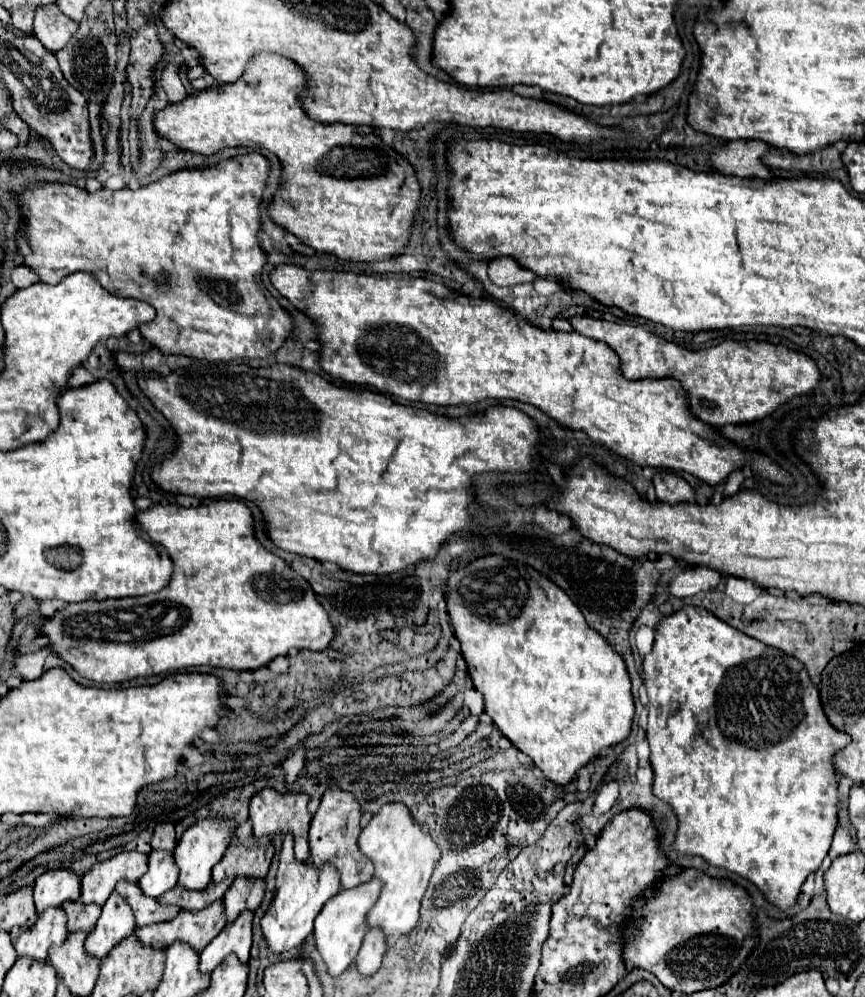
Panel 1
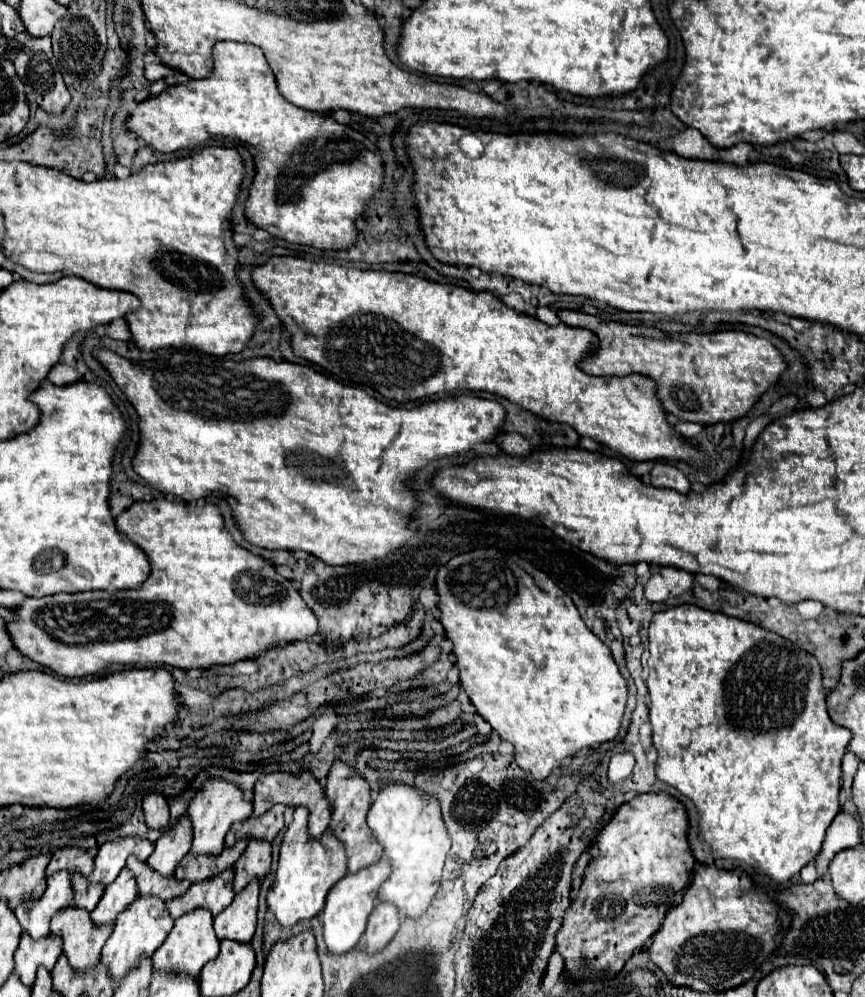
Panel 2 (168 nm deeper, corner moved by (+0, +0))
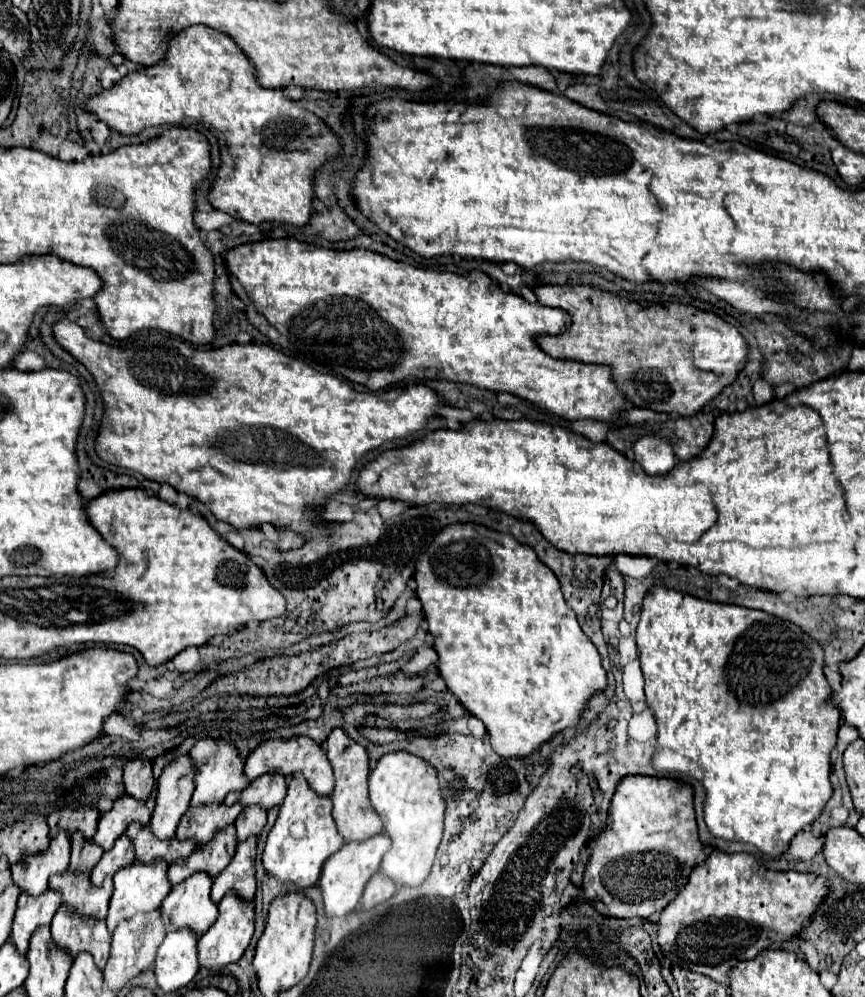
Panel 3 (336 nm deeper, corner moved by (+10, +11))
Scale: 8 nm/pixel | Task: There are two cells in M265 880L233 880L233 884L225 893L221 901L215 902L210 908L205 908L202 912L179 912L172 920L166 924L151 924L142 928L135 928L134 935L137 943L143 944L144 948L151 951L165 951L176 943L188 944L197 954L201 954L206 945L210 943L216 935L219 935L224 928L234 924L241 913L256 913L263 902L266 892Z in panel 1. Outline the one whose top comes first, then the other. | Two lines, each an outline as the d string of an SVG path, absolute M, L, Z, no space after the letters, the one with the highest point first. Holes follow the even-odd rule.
M233 880L233 884L223 897L225 924L234 924L241 913L256 913L266 892L265 880Z
M223 900L215 902L210 908L205 908L202 912L179 912L172 920L166 924L151 924L142 928L135 928L134 935L137 943L143 944L144 948L151 951L165 951L176 943L188 944L197 954L201 954L206 945L210 943L216 935L219 935L226 928L224 916Z

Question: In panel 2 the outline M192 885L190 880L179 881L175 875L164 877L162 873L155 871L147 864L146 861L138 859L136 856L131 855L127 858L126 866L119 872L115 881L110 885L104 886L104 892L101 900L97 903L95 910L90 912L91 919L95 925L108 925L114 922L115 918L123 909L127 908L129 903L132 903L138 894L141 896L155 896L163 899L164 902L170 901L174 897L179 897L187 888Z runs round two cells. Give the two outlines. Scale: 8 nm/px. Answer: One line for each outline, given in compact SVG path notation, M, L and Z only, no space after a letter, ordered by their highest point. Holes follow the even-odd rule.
M134 855L127 858L126 867L133 872L137 880L138 894L141 896L155 896L167 902L179 897L192 885L192 881L179 881L175 875L164 877L162 873L152 869L146 861Z
M125 866L115 881L104 886L101 900L97 903L95 910L90 912L92 921L98 926L114 922L119 913L127 908L127 905L132 903L137 895L137 880L133 872Z

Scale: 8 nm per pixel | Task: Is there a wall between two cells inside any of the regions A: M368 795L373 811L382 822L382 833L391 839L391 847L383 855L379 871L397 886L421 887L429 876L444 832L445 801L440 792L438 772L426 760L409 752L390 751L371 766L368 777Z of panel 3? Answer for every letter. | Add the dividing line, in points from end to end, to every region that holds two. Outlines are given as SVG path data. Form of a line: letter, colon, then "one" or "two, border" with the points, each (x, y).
A: one

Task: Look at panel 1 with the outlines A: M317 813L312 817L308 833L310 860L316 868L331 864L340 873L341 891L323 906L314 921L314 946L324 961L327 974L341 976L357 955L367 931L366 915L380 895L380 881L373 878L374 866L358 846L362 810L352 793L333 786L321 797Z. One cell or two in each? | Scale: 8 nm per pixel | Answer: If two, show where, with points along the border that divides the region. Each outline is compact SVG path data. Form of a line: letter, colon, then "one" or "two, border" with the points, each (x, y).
A: two, border (372, 878), (352, 888), (342, 888)

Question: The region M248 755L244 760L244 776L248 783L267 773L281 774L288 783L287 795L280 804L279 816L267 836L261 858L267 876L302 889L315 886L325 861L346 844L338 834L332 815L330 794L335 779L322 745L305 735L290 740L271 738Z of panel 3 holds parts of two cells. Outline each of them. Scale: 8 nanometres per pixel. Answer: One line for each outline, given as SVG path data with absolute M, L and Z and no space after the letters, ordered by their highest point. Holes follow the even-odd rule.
M299 735L290 740L267 739L248 755L244 760L244 776L246 776L248 783L267 773L281 774L286 778L301 773L317 796L330 797L330 794L333 793L335 787L333 769L331 769L328 758L324 754L322 745L316 744L308 736Z
M301 773L287 778L287 783L287 795L267 836L261 860L268 877L307 889L317 884L325 861L341 850L346 842L338 834L330 797L317 796Z

